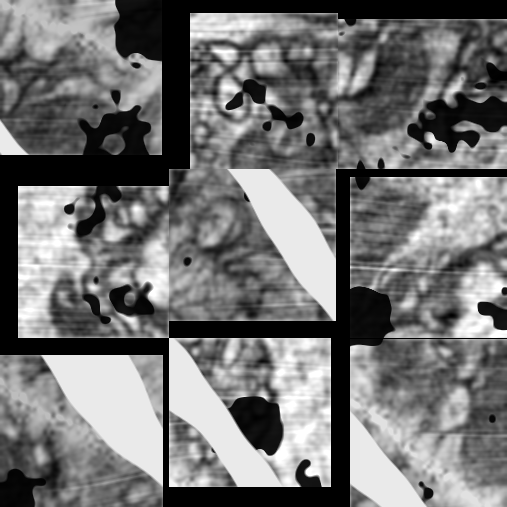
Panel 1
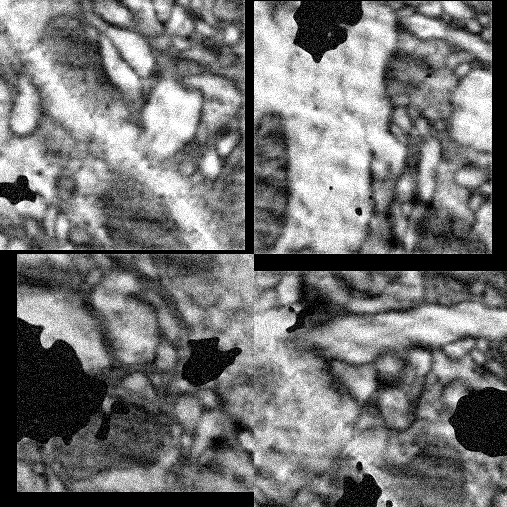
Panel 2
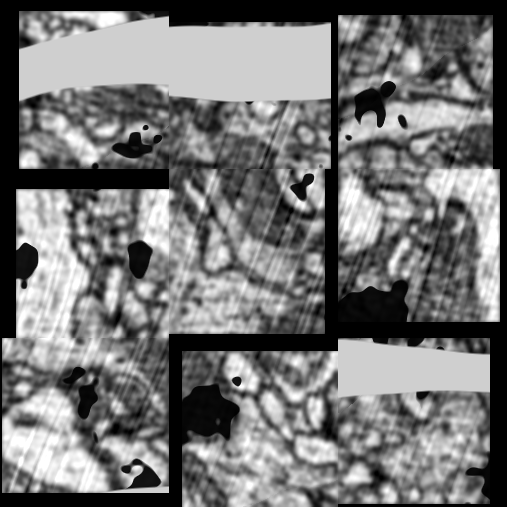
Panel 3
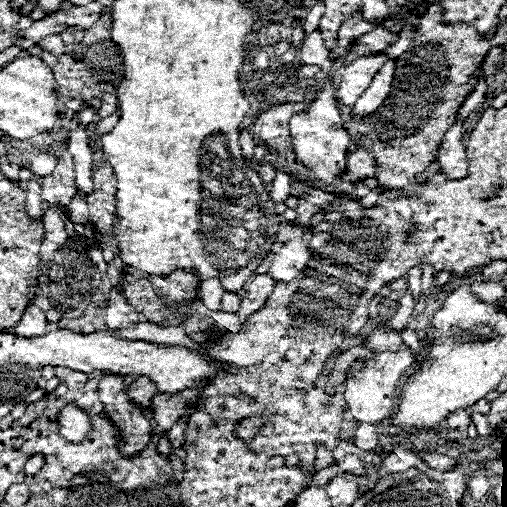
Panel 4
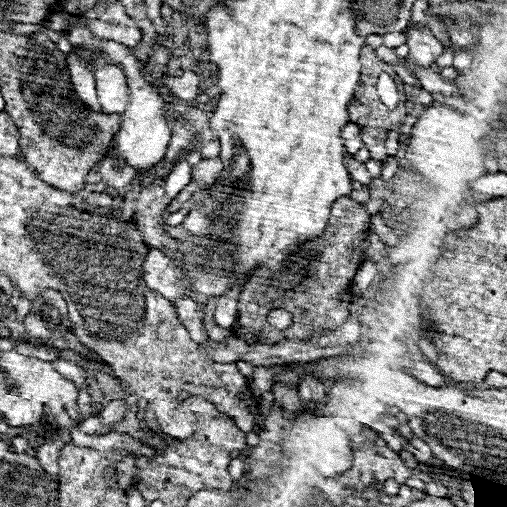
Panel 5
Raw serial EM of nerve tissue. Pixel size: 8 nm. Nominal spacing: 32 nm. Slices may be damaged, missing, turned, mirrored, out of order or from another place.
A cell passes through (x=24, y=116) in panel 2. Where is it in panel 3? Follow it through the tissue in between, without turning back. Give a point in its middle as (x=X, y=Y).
(x=217, y=255)

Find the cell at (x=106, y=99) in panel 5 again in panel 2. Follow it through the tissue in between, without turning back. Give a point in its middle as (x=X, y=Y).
(x=133, y=48)

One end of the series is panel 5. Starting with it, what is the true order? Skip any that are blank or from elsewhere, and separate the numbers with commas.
5, 1, 3, 4, 2

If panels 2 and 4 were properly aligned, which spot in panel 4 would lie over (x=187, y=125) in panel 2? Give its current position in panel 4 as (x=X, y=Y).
(x=305, y=152)

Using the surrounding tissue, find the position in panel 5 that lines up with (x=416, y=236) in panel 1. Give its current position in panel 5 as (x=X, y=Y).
(x=33, y=259)

